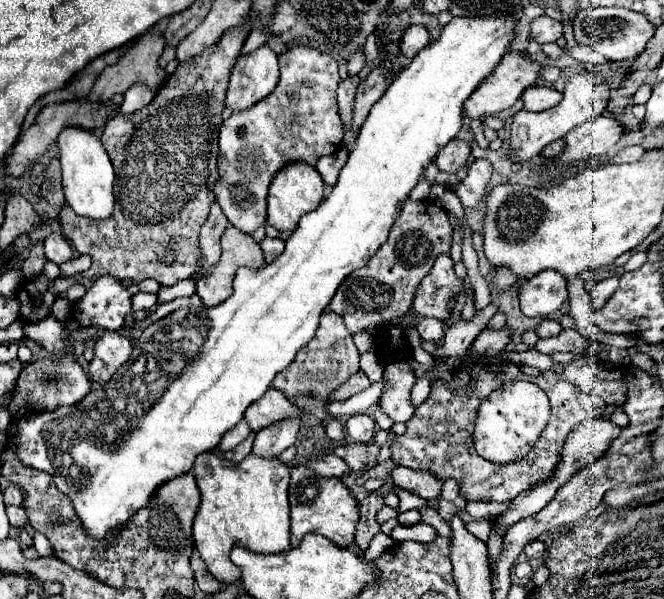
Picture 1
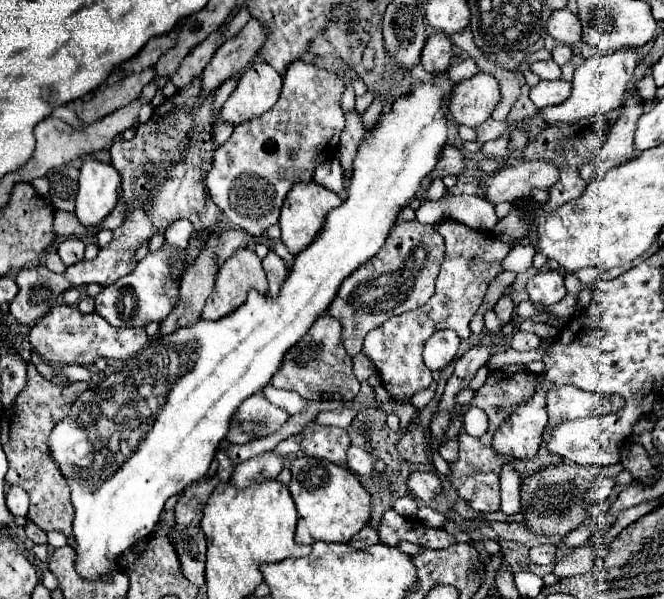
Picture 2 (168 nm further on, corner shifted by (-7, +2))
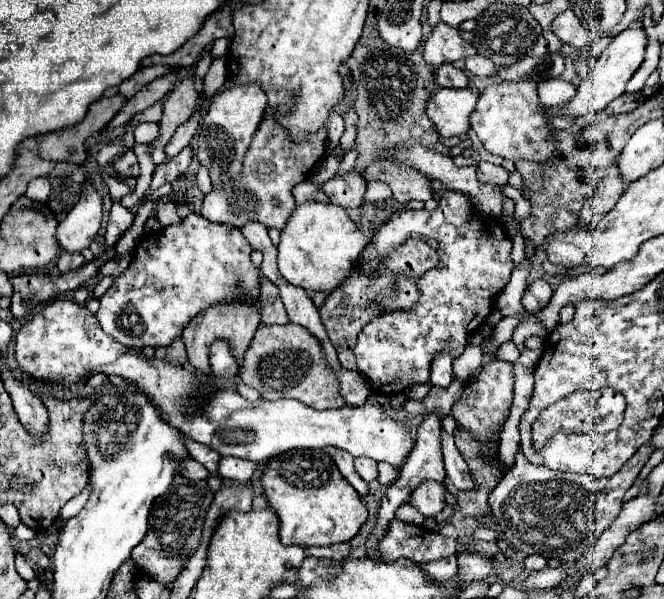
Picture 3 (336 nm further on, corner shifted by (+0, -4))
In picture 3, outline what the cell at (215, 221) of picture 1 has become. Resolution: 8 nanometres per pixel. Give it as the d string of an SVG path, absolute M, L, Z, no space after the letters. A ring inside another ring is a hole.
M177 338L175 344L171 344L169 348L157 348L155 356L161 360L167 360L169 364L175 364L175 366L185 366L185 362L187 362L187 352L185 352L181 338Z

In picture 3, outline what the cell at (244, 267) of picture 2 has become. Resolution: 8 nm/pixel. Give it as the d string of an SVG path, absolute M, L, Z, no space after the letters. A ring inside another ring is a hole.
M219 304L219 306L211 306L205 314L197 316L189 328L183 330L183 344L187 350L187 358L189 358L189 366L193 366L199 374L211 374L211 366L209 366L209 346L215 340L225 340L229 344L229 348L233 350L233 356L241 362L245 356L245 350L255 334L255 330L259 328L261 322L261 312L259 308L251 306L251 304Z

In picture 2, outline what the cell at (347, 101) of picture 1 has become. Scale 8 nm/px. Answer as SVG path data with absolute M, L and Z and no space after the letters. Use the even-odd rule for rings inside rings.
M356 110L346 112L346 128L342 130L342 136L340 136L340 142L338 142L338 160L342 162L346 178L352 172L352 160L356 156L358 144L364 138L364 134L366 134L366 128L360 120L360 114Z

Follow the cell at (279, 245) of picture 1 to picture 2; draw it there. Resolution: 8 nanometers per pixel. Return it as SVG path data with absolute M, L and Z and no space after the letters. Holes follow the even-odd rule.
M268 252L268 256L262 260L262 266L264 266L266 276L268 276L270 294L276 296L278 290L280 290L282 278L286 278L286 274L288 274L288 268L286 268L286 264L282 262L282 258L278 258L278 254L272 254L272 252Z

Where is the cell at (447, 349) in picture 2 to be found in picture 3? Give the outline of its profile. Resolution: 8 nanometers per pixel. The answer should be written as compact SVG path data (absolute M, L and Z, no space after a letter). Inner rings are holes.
M447 352L439 354L439 356L433 360L433 364L431 364L431 384L433 384L433 386L447 388L447 386L451 384L451 380L453 380L451 362L453 362L453 358L451 358Z

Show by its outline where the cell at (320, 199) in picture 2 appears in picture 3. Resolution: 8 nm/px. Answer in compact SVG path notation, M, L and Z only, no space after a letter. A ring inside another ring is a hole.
M305 202L293 210L287 226L281 232L279 272L293 286L301 286L307 292L329 294L351 276L361 250L375 234L375 230L377 226L373 226L365 234L357 230L353 220L341 206Z

